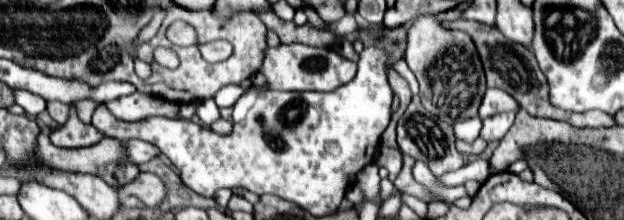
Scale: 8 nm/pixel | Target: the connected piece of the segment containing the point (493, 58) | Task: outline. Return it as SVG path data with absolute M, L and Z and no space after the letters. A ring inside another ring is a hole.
M456 20L456 22L444 22L444 24L448 28L464 30L466 34L472 36L472 40L474 40L474 44L478 48L478 54L480 54L480 58L484 62L484 70L486 70L486 78L488 78L490 88L506 90L520 104L520 108L526 110L532 116L564 120L568 124L572 124L572 112L558 110L548 102L548 82L546 82L546 76L542 74L542 70L538 68L532 50L528 50L528 48L524 48L520 44L516 44L516 46L508 44L508 40L494 26L478 24L478 22L472 22L472 20Z

